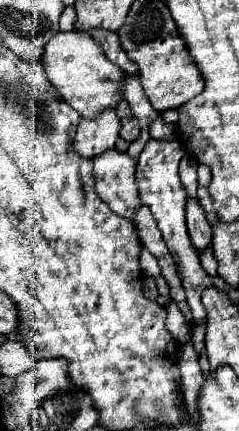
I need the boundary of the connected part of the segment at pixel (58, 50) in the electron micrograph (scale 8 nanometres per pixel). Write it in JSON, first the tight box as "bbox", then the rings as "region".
{"bbox":[43,31,123,119],"region":[[[71,31],[55,33],[45,45],[43,65],[47,79],[57,87],[59,95],[85,119],[97,119],[105,109],[115,109],[123,99],[123,77],[119,65],[111,63],[103,49],[89,33]]]}

